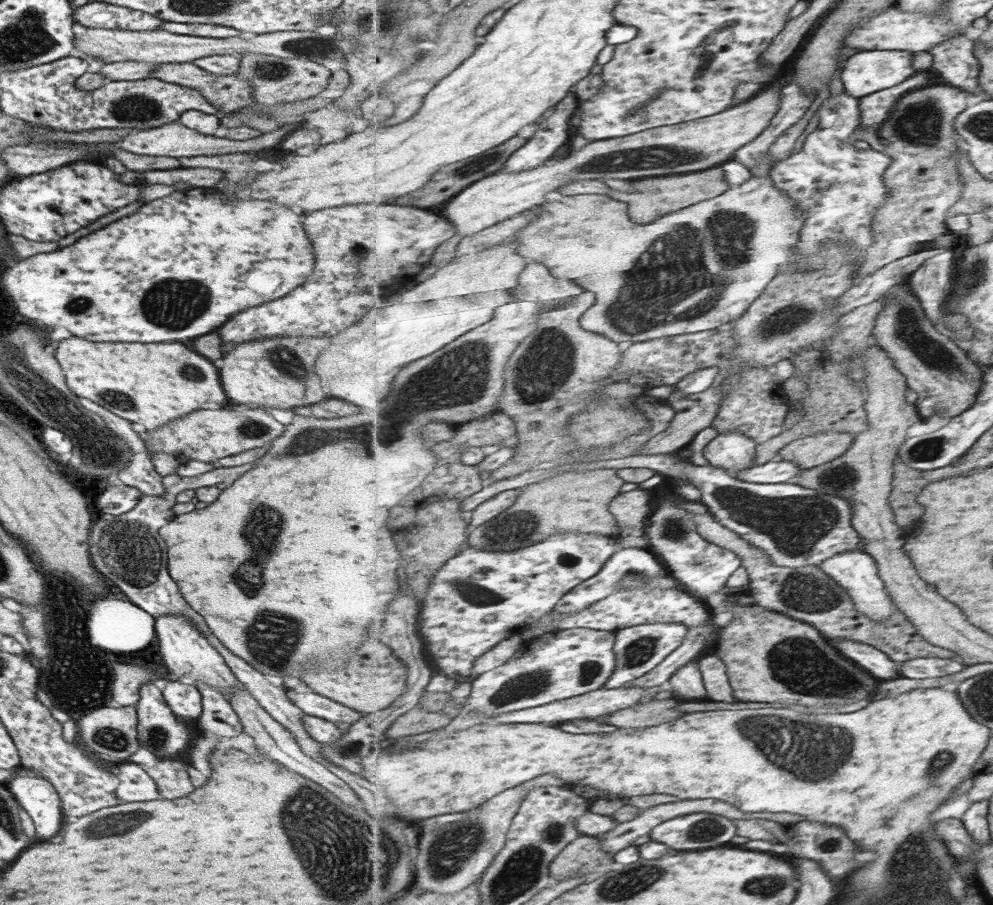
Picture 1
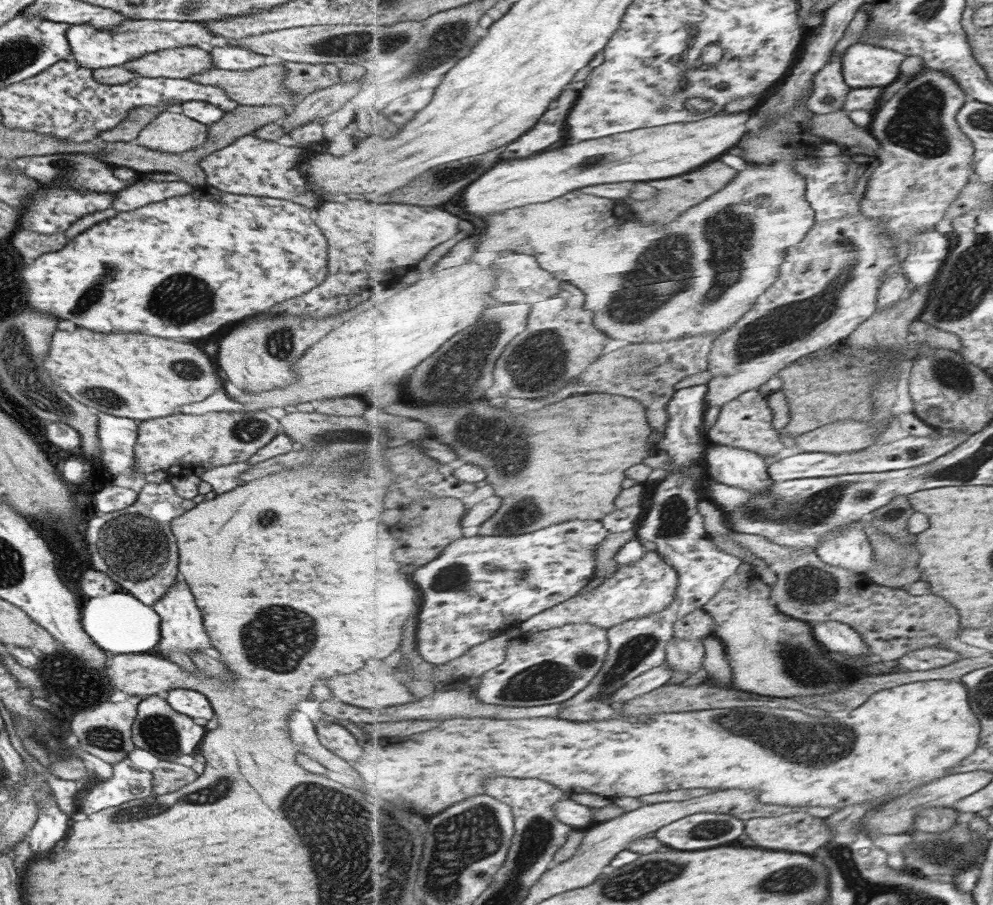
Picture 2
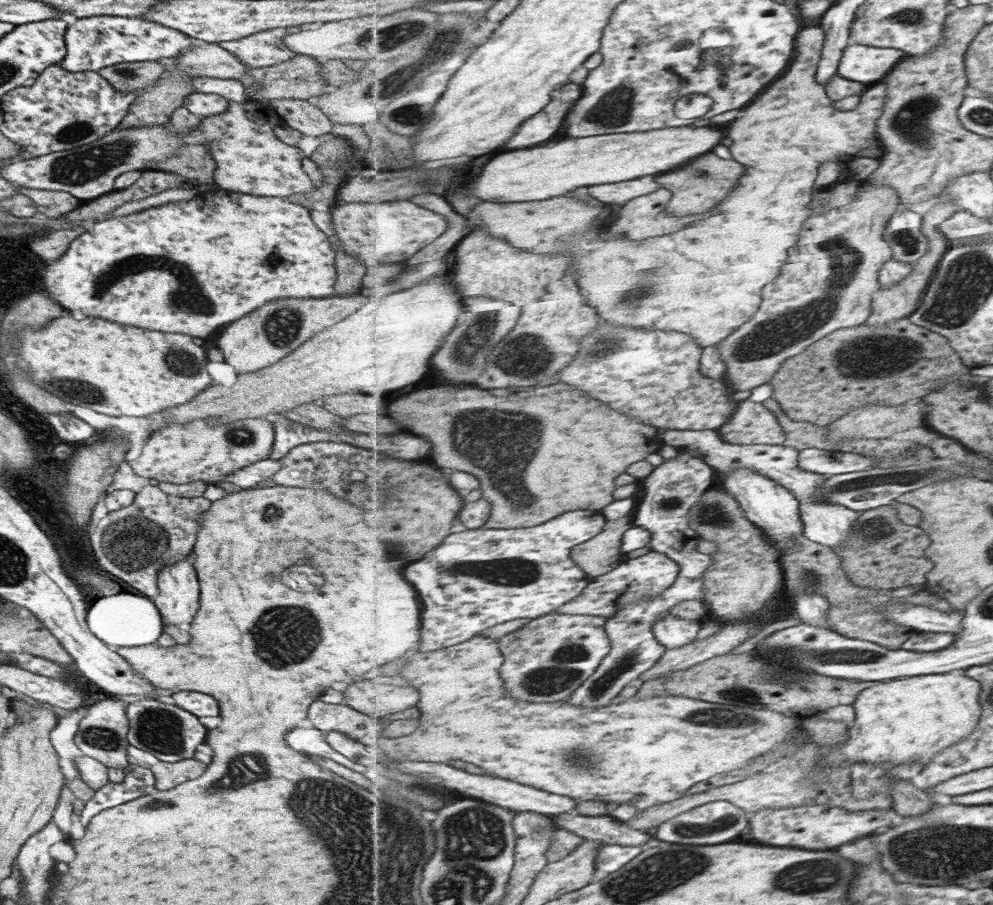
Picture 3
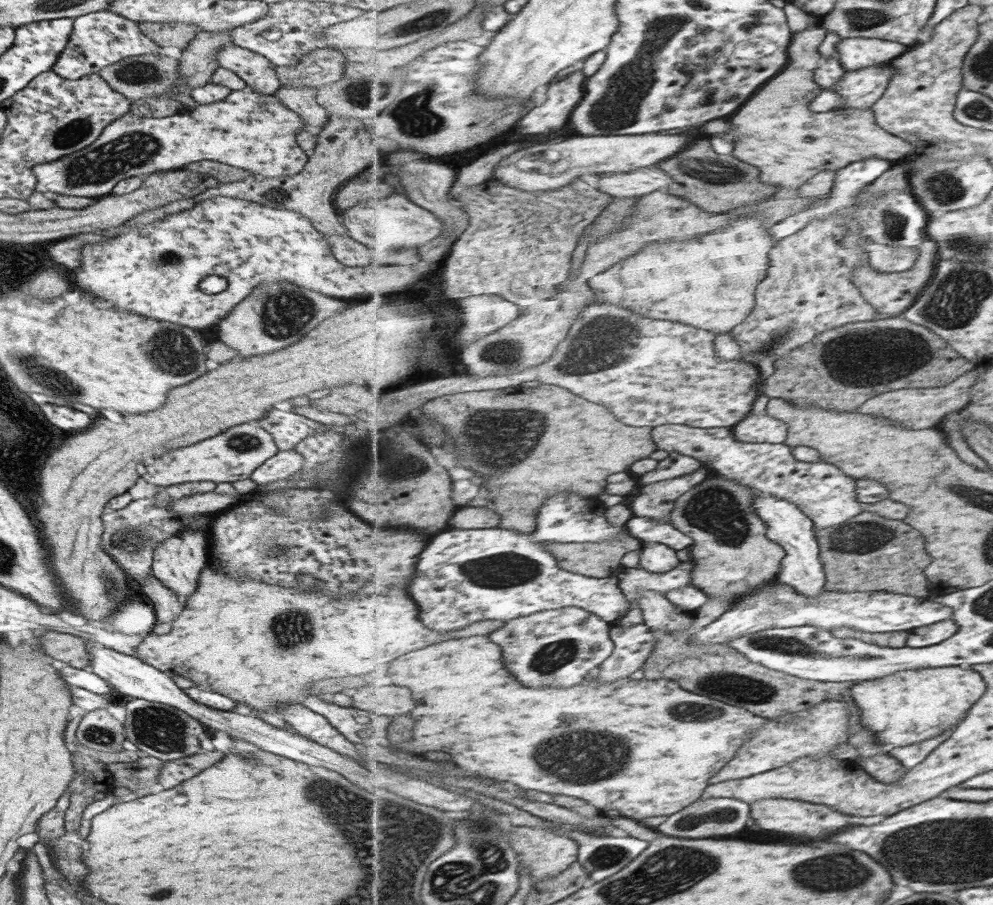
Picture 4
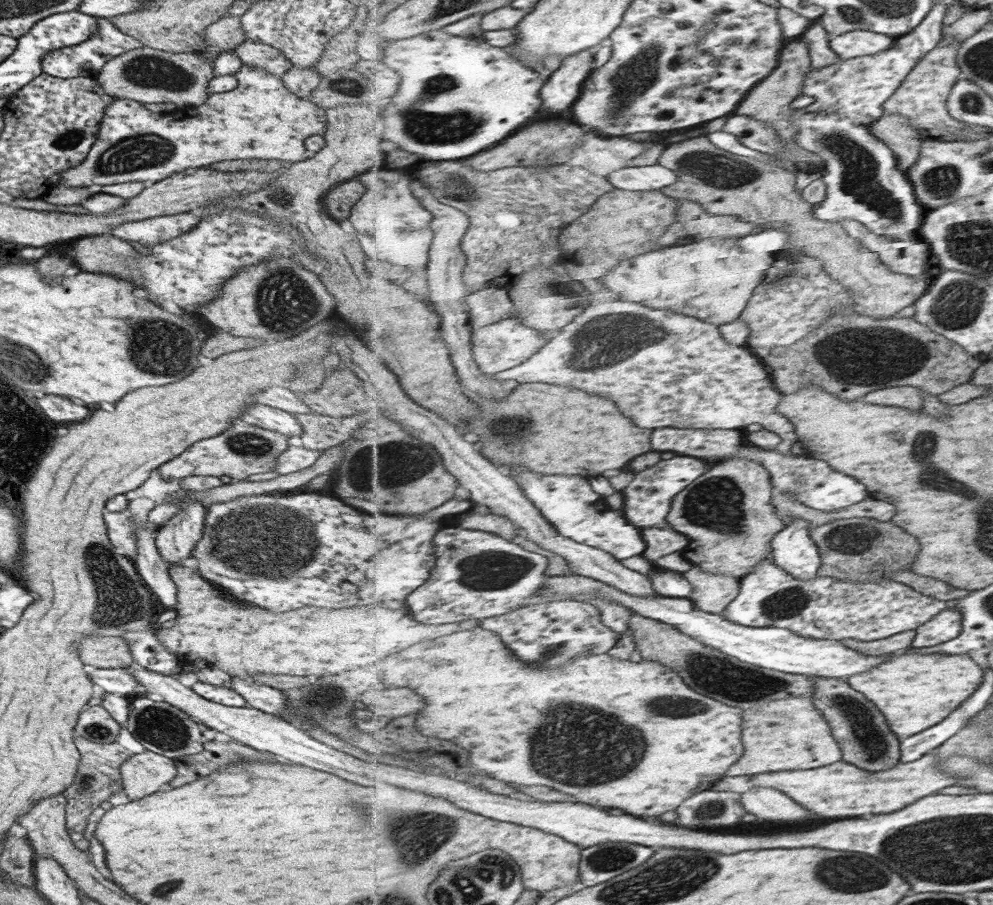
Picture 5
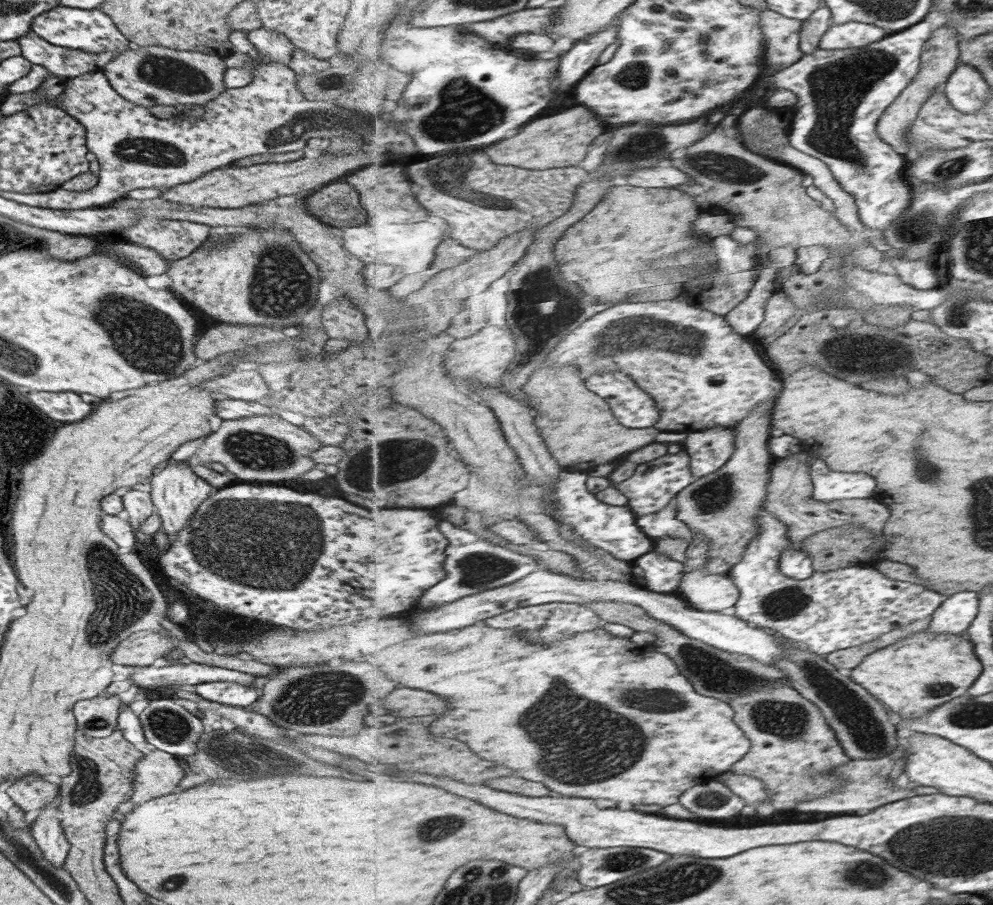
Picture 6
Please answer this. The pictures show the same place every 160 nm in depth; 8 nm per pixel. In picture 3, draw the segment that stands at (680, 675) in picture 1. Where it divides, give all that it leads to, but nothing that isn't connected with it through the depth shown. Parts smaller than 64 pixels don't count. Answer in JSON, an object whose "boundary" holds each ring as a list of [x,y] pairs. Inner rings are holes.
{"boundary":[[[671,612],[669,615],[662,616],[654,624],[653,631],[663,647],[678,649],[697,640],[702,623],[703,621],[675,616]]]}

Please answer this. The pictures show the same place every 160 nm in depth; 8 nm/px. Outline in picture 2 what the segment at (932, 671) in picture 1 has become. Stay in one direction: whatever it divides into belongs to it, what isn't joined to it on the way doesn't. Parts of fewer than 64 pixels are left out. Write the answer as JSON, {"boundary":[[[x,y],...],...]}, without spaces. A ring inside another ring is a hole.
{"boundary":[[[929,647],[908,652],[897,661],[897,664],[899,664],[899,672],[911,672],[941,668],[959,659],[959,653],[955,650],[945,647]]]}

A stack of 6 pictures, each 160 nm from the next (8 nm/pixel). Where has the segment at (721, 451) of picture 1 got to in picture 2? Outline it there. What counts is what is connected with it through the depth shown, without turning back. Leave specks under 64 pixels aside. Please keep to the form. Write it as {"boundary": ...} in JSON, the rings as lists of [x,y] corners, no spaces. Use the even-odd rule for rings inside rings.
{"boundary":[[[709,442],[705,459],[709,477],[723,484],[762,494],[775,483],[768,471],[769,462],[751,450]]]}

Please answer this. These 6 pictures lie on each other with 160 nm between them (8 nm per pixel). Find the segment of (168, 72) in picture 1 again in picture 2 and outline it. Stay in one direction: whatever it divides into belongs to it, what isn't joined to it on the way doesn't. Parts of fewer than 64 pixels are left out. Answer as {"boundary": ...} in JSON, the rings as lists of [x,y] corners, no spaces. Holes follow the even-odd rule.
{"boundary":[[[282,63],[263,65],[252,70],[209,70],[195,74],[187,79],[195,81],[197,84],[214,86],[221,88],[227,98],[234,100],[238,105],[247,106],[277,106],[292,107],[297,99],[283,86],[283,68]]]}

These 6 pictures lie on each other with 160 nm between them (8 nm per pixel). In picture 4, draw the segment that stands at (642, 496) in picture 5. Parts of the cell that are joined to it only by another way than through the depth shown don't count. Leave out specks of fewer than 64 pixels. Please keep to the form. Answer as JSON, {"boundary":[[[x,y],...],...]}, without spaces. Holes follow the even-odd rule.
{"boundary":[[[671,454],[667,460],[662,460],[661,464],[657,466],[657,470],[649,472],[647,476],[641,476],[639,486],[635,487],[633,494],[639,494],[643,486],[647,484],[655,484],[660,480],[669,480],[670,478],[677,478],[685,476],[691,472],[695,472],[697,468],[701,468],[705,463],[689,458],[689,456],[681,456],[681,454]],[[634,514],[626,526],[630,535],[639,540],[641,544],[658,542],[670,546],[673,550],[685,550],[694,544],[694,540],[675,528],[672,521],[658,521]]]}

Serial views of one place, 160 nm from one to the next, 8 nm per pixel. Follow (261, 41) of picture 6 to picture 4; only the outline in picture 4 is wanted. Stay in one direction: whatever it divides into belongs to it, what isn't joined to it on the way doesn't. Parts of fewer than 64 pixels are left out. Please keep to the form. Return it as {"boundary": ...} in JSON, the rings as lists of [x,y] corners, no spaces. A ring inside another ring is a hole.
{"boundary":[[[231,44],[217,50],[215,58],[218,67],[233,72],[235,76],[239,76],[243,80],[245,85],[259,94],[275,94],[280,86],[279,79],[275,76],[275,70],[273,70],[276,66],[256,52]]]}

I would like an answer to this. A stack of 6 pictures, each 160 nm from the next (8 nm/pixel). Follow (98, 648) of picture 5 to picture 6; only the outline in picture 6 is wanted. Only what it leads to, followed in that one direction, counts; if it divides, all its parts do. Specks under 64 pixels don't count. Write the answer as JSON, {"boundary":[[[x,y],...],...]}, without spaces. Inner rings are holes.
{"boundary":[[[139,631],[122,640],[109,654],[113,664],[149,667],[172,647],[169,635],[162,632]]]}

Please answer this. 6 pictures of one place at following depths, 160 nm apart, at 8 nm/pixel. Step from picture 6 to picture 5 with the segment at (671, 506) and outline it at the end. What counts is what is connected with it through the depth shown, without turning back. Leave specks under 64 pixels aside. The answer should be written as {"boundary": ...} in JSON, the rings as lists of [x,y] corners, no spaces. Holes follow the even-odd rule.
{"boundary":[[[672,525],[648,528],[642,531],[642,535],[648,548],[642,556],[651,564],[673,552],[684,553],[691,541],[686,534],[675,530]]]}

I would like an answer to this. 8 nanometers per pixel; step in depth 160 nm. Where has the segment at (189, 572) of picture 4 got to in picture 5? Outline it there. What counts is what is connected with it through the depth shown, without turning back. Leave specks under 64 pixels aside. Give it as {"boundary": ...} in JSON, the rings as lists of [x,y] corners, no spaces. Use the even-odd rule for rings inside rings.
{"boundary":[[[185,497],[180,509],[153,533],[154,543],[166,566],[181,566],[201,538],[206,508]]]}

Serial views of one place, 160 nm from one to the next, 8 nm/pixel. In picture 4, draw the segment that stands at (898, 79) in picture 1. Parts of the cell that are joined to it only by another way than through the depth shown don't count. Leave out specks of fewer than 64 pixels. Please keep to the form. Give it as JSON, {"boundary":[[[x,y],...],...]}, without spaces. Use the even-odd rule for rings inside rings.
{"boundary":[[[846,38],[837,45],[839,59],[847,71],[889,63],[909,50],[906,44],[874,38]]]}

